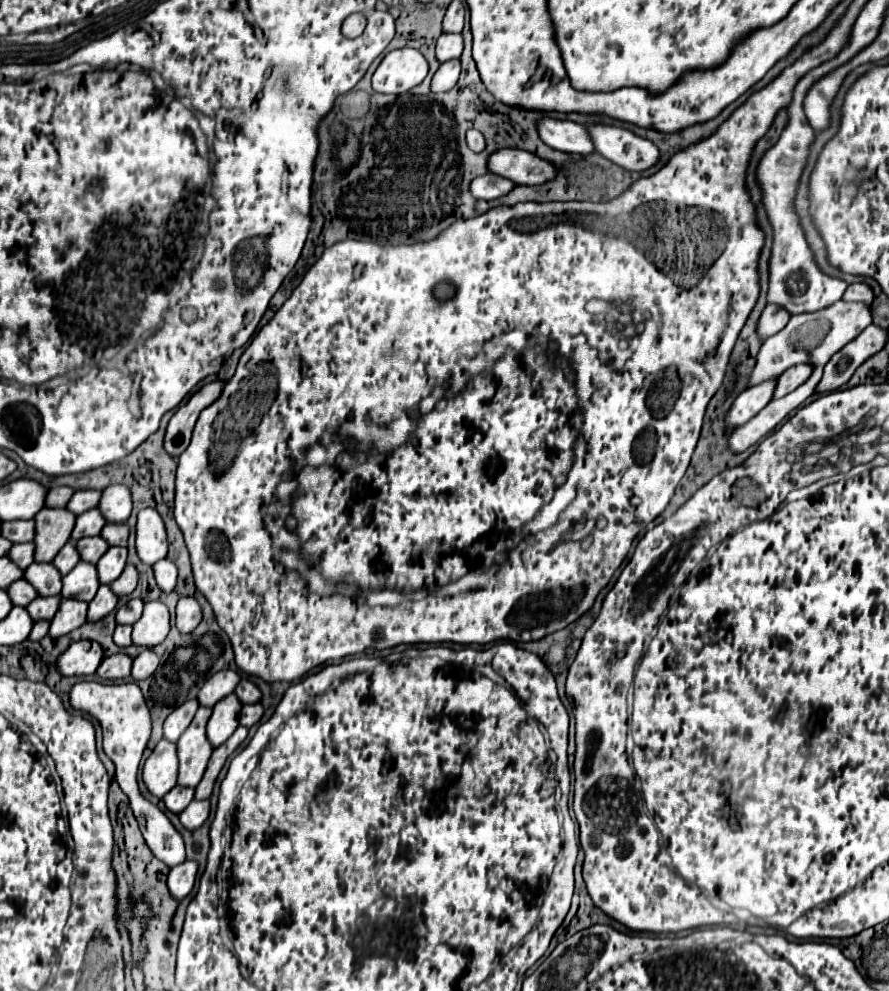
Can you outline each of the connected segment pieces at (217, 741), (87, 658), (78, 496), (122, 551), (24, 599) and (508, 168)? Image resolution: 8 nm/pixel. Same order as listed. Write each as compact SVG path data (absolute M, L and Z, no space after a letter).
M234 693L214 705L212 717L208 721L208 739L214 747L220 747L230 739L230 735L238 727L240 709L242 709L242 703Z
M76 641L72 643L58 659L58 671L62 675L94 675L98 665L104 659L100 643L94 641Z
M76 491L74 497L68 503L68 509L74 515L80 515L80 513L84 513L88 509L98 507L98 499L100 497L102 497L102 491Z
M110 547L102 559L98 561L98 579L100 583L110 585L112 581L116 581L120 577L120 573L124 571L126 565L126 557L128 557L128 549L126 547Z
M20 579L20 581L12 583L8 587L8 595L10 595L14 605L22 605L22 607L26 607L28 603L32 603L38 597L34 587L30 587L30 583L26 583L26 579Z
M500 149L490 157L490 173L506 177L516 185L542 185L556 177L554 163L520 149Z

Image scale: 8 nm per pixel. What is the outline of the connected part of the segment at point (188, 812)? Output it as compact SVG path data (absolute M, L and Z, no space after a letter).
M192 801L182 813L180 821L186 829L198 829L210 815L210 801Z

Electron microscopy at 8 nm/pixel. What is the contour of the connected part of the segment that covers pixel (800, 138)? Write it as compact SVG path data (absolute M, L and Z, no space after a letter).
M796 85L792 105L788 107L790 123L784 129L782 137L774 147L768 149L764 155L760 167L758 167L758 181L764 191L764 205L768 209L768 217L774 229L774 247L772 247L772 259L770 259L770 289L768 289L768 303L776 303L784 307L788 313L810 313L824 309L832 305L834 301L842 299L848 283L842 279L832 279L830 275L822 273L816 265L814 253L806 241L804 229L800 225L800 215L794 209L794 197L796 187L800 183L802 171L810 157L810 145L814 143L814 129L810 123L806 123L804 115L804 97L806 89L802 85Z

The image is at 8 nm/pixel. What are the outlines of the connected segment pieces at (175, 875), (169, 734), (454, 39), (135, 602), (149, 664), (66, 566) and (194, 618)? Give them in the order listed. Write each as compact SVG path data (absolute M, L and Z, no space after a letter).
M184 861L182 865L176 865L170 869L168 873L168 889L172 893L174 899L184 899L196 881L196 873L198 873L198 863L196 861Z
M190 699L190 701L186 701L184 705L180 705L178 709L174 709L174 711L168 715L166 723L164 723L164 737L166 737L168 741L174 741L174 743L176 743L176 741L180 739L180 735L182 735L182 733L188 729L188 725L192 723L198 707L200 707L198 701L196 701L196 699Z
M442 33L438 43L436 43L436 57L440 63L448 61L448 59L456 59L462 55L464 43L462 43L462 35L450 35L450 33Z
M128 599L124 601L118 611L116 611L116 621L120 625L134 625L144 611L144 601L142 599Z
M144 649L136 659L134 659L134 665L132 665L132 679L140 681L140 679L146 679L150 677L156 667L160 663L160 657L152 651L152 649Z
M68 541L64 547L62 547L62 551L54 557L54 565L58 567L58 571L62 573L62 575L66 575L66 573L70 573L72 569L74 569L74 565L80 561L80 555L78 555L78 549L74 547L74 541Z
M182 597L176 607L176 627L180 633L190 633L202 621L202 609L194 597Z

